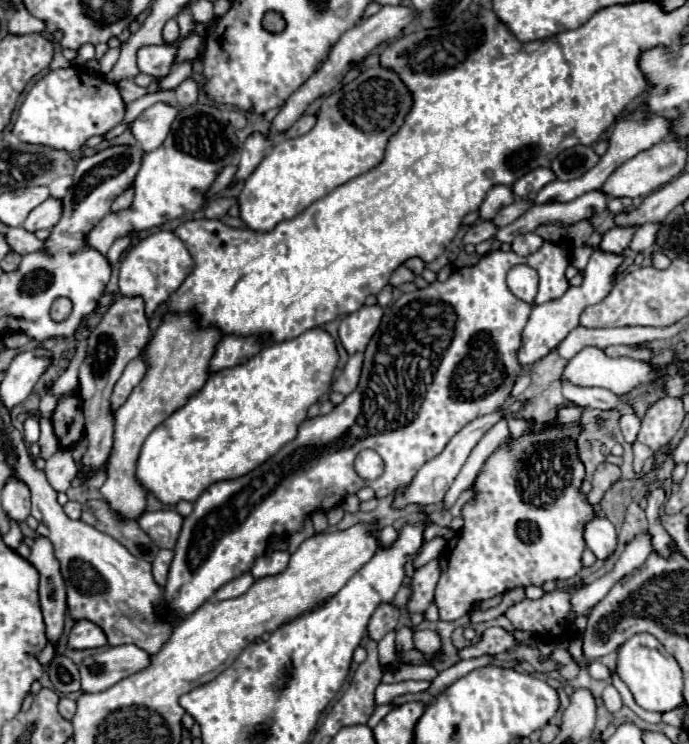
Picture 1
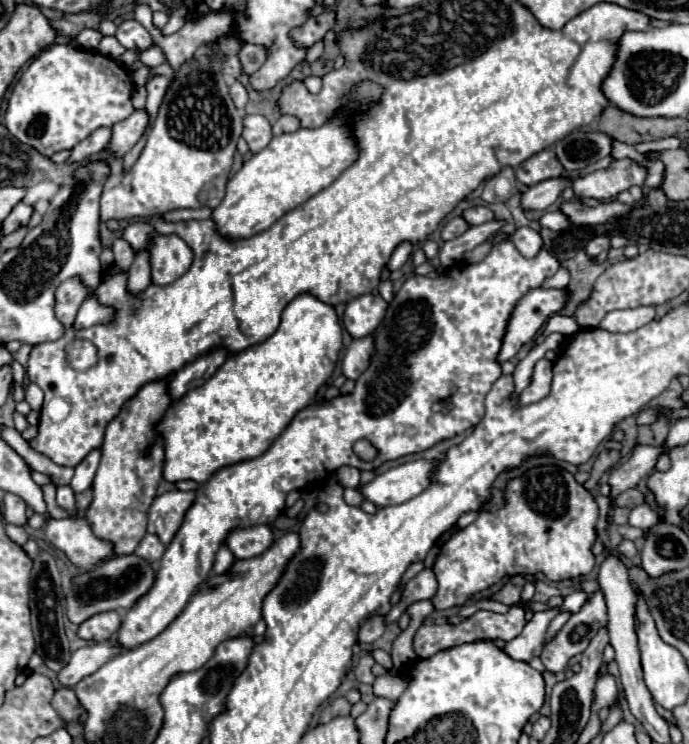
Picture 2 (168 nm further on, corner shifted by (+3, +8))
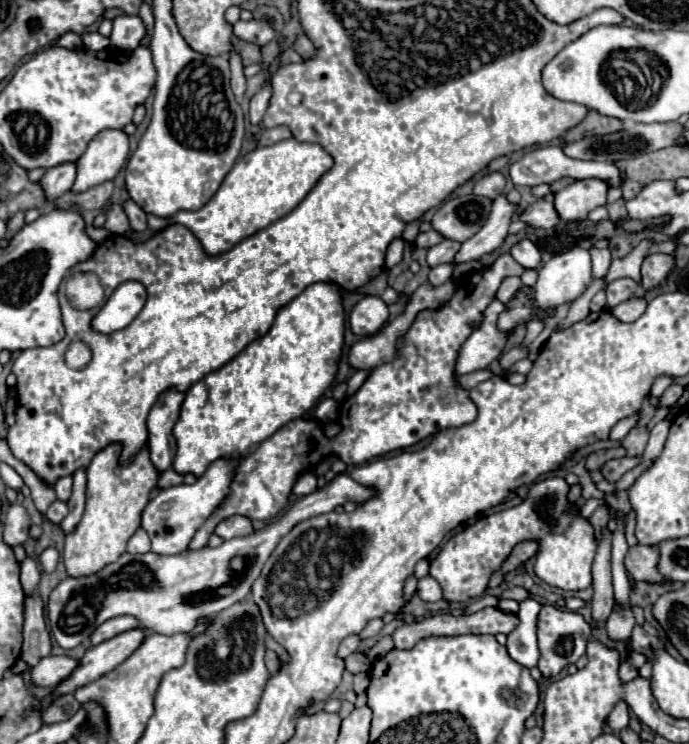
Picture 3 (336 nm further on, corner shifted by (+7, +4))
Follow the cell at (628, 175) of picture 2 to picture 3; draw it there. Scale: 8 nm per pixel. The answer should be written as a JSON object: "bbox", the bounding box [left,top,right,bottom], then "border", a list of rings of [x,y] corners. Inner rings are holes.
{"bbox":[555,180,609,222],"border":[[[577,180],[555,194],[555,212],[559,214],[561,222],[583,220],[593,208],[605,206],[607,190],[609,186],[605,186],[601,180]]]}

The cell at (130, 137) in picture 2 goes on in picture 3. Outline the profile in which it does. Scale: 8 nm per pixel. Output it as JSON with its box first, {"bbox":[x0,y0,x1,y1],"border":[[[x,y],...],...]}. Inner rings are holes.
{"bbox":[71,130,129,194],"border":[[[105,130],[105,134],[97,134],[97,138],[93,138],[87,146],[87,150],[83,152],[83,156],[77,160],[77,178],[71,186],[71,192],[79,194],[85,192],[97,184],[103,184],[107,180],[113,180],[119,170],[125,166],[129,156],[129,138],[123,130]]]}

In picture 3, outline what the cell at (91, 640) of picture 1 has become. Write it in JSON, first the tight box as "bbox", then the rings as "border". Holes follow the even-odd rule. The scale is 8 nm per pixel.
{"bbox":[91,616,139,644],"border":[[[117,616],[117,618],[111,618],[109,622],[103,622],[95,632],[93,632],[93,638],[91,638],[91,644],[101,644],[121,632],[127,632],[127,630],[133,630],[133,628],[139,628],[139,620],[133,618],[133,616]]]}

